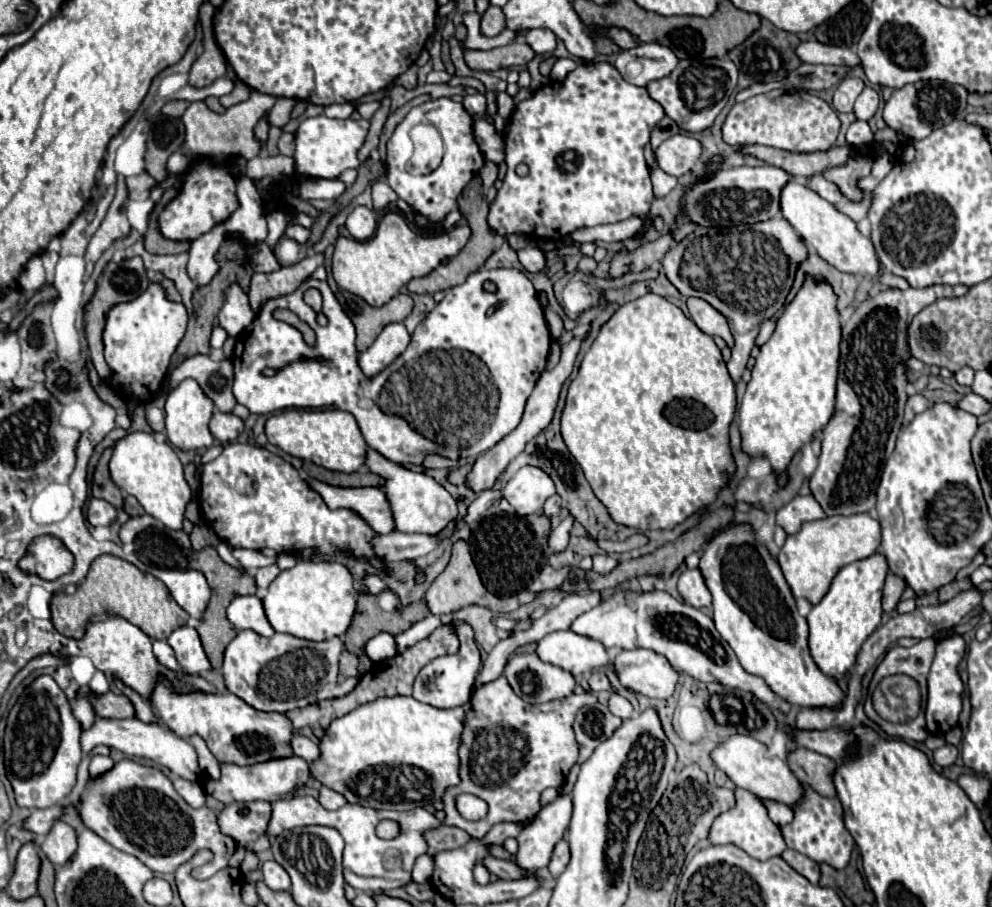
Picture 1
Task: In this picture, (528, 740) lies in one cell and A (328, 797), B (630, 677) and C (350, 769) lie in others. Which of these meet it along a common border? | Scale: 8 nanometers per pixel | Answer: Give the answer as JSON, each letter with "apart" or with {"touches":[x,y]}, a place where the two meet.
{"A":"apart","B":"apart","C":{"touches":[458,752]}}

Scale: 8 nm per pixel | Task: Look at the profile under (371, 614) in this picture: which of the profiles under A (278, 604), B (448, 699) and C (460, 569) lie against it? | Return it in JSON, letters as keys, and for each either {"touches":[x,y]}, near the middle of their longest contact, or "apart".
{"A":{"touches":[353,614]},"B":"apart","C":{"touches":[427,605]}}

